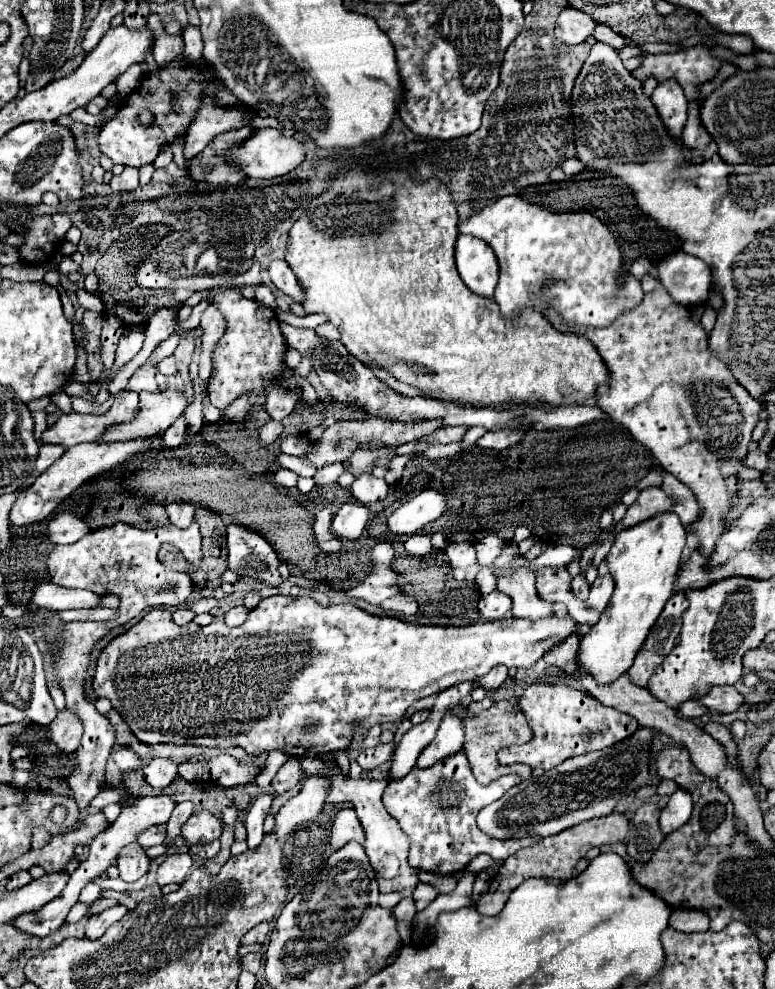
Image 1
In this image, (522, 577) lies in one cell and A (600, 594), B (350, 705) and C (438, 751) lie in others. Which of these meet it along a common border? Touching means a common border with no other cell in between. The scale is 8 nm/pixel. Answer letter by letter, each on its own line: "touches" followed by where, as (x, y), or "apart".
A: apart
B: touches (529, 620)
C: apart

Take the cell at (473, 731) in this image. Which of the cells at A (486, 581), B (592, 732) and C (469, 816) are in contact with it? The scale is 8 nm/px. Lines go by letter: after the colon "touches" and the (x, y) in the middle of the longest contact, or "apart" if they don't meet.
A: apart
B: touches (518, 744)
C: touches (492, 781)

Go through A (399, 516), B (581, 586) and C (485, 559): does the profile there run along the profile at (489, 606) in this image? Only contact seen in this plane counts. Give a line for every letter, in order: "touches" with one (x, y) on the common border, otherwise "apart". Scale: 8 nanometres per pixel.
A: apart
B: apart
C: apart

